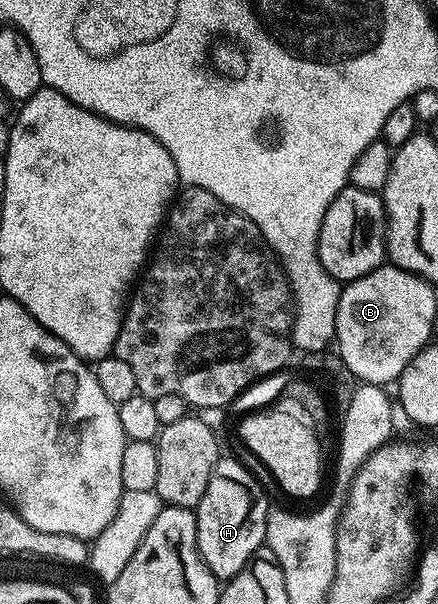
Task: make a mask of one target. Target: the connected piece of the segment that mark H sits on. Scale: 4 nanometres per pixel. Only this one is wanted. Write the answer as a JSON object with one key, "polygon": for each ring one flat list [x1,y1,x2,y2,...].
{"polygon":[[236,458,219,459,212,470,212,478,208,478,208,490,204,490,204,498,200,498,196,509,196,538,198,539,198,553,208,566,208,570,219,580,231,580,254,557,254,553,266,543,265,522,272,504,266,501,267,489,258,483,245,466]]}

